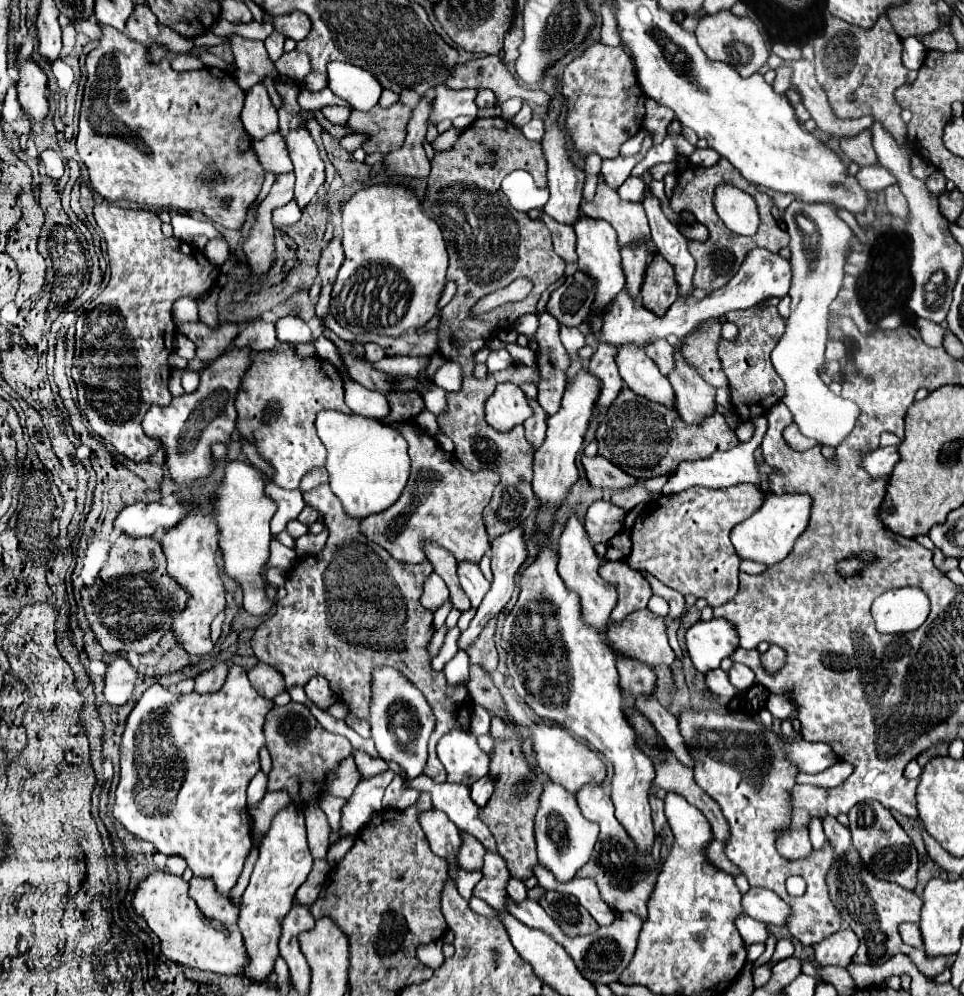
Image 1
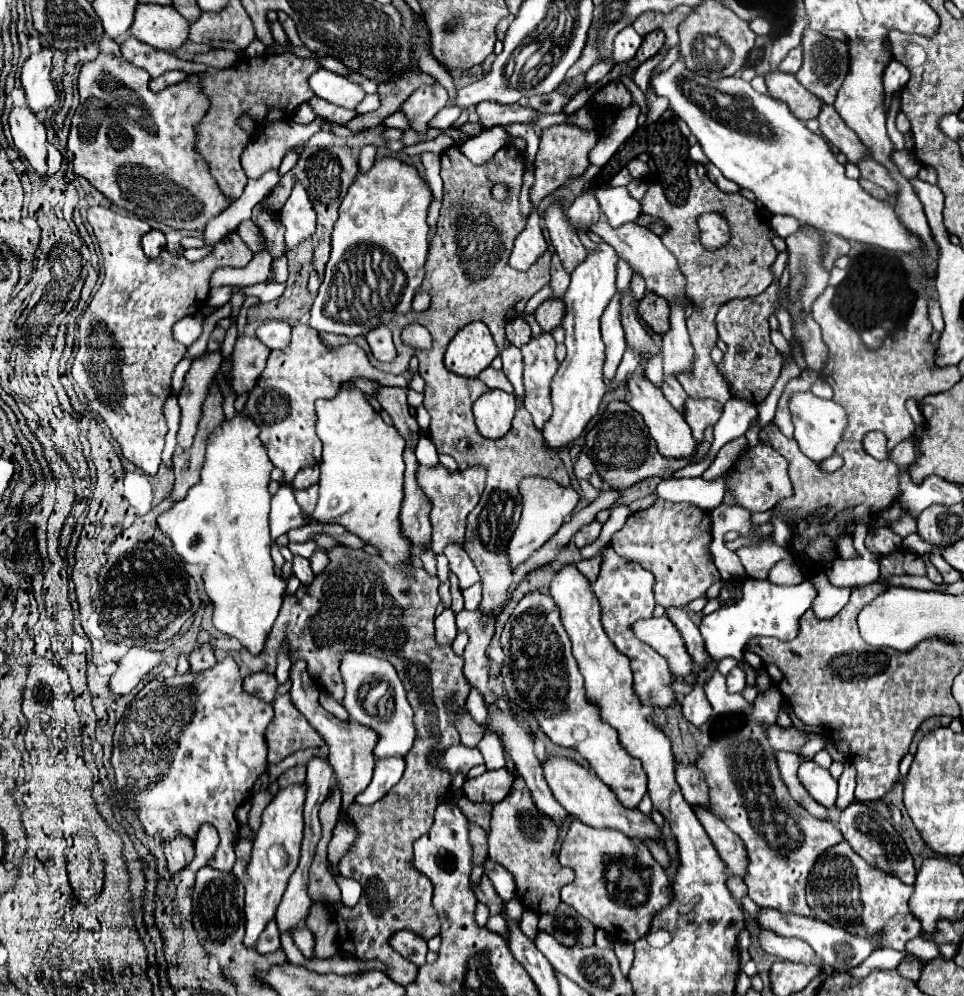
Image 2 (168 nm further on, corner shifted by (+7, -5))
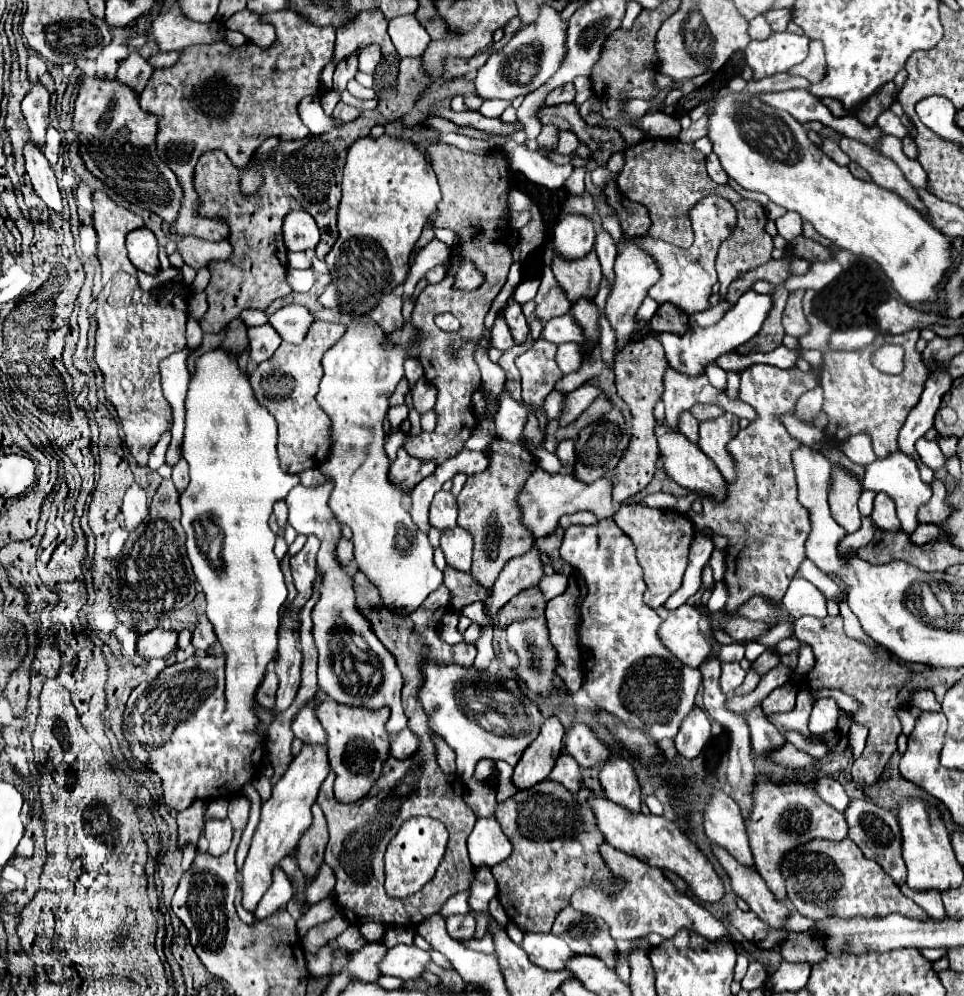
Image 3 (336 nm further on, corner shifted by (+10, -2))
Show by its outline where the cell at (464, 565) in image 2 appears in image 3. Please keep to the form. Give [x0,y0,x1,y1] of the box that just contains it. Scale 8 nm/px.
[441,529,473,573]

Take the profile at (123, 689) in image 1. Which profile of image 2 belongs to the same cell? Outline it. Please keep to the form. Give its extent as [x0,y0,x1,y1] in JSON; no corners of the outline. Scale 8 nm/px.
[110,648,162,696]

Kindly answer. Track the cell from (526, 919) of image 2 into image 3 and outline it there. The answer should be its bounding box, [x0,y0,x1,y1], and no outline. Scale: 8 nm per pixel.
[521,933,567,971]

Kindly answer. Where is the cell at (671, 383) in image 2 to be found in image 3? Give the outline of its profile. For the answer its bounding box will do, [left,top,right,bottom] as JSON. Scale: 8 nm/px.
[679,411,699,441]

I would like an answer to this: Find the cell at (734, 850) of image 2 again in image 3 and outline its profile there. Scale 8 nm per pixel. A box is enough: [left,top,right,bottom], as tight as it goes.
[711,843,789,929]

